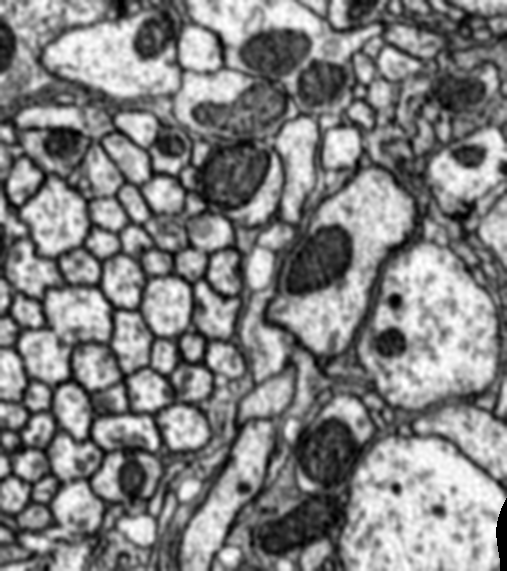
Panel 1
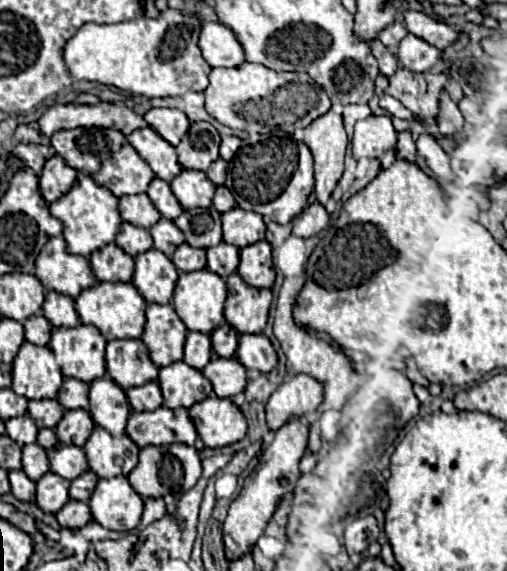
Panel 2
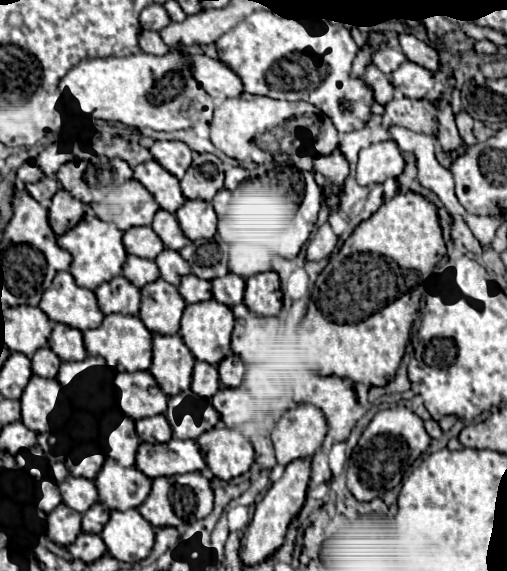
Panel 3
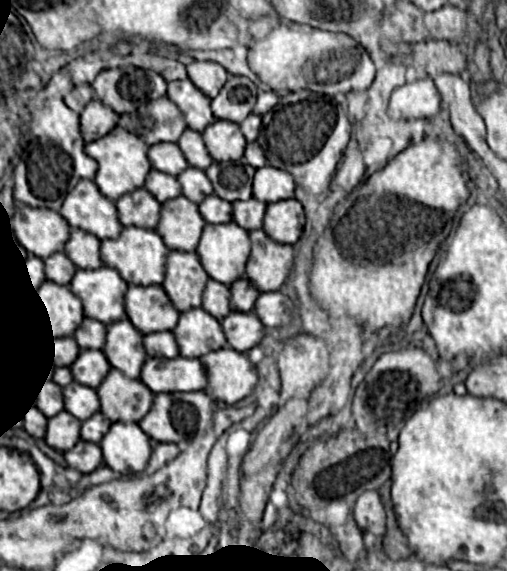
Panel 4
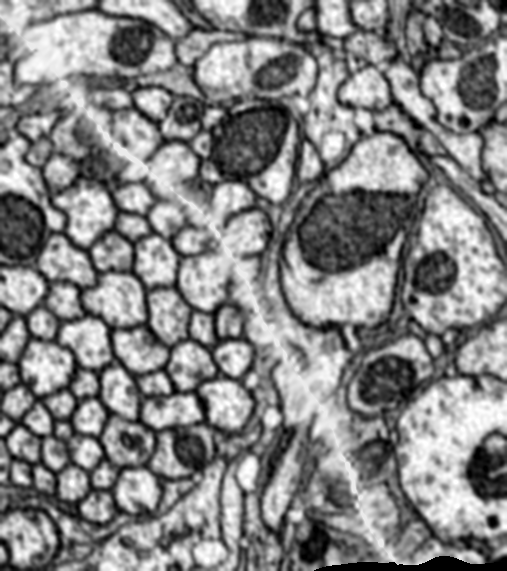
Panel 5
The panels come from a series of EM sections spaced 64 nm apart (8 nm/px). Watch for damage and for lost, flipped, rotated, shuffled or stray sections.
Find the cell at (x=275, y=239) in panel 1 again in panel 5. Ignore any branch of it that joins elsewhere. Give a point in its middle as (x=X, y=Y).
(x=310, y=167)

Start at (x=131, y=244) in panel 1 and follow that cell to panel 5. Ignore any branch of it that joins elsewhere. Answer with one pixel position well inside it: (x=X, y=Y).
(x=167, y=221)

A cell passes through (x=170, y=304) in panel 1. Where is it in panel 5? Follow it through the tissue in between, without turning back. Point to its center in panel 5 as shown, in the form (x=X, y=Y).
(x=203, y=280)

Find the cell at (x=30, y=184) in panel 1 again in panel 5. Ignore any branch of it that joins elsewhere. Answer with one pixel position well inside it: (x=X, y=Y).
(x=60, y=172)

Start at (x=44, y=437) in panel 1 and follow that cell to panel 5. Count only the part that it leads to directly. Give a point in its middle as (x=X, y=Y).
(x=89, y=420)

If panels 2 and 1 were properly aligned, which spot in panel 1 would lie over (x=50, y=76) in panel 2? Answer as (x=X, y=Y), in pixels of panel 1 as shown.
(x=21, y=78)

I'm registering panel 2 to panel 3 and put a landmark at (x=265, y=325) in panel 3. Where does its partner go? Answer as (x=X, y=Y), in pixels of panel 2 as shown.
(x=257, y=296)

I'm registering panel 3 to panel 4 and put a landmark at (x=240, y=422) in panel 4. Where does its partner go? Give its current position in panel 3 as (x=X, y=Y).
(x=238, y=498)

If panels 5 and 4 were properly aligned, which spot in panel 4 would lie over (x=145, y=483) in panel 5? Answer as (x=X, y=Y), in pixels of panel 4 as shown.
(x=134, y=441)

